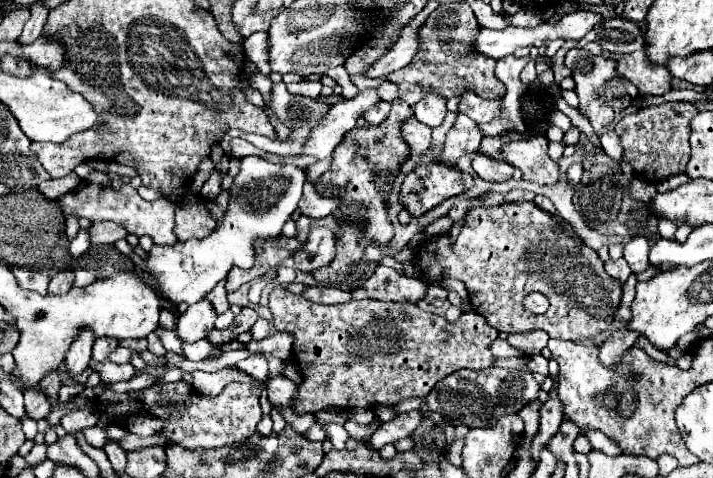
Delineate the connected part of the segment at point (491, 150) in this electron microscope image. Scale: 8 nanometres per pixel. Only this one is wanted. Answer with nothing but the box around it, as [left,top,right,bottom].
[480,134,518,158]

